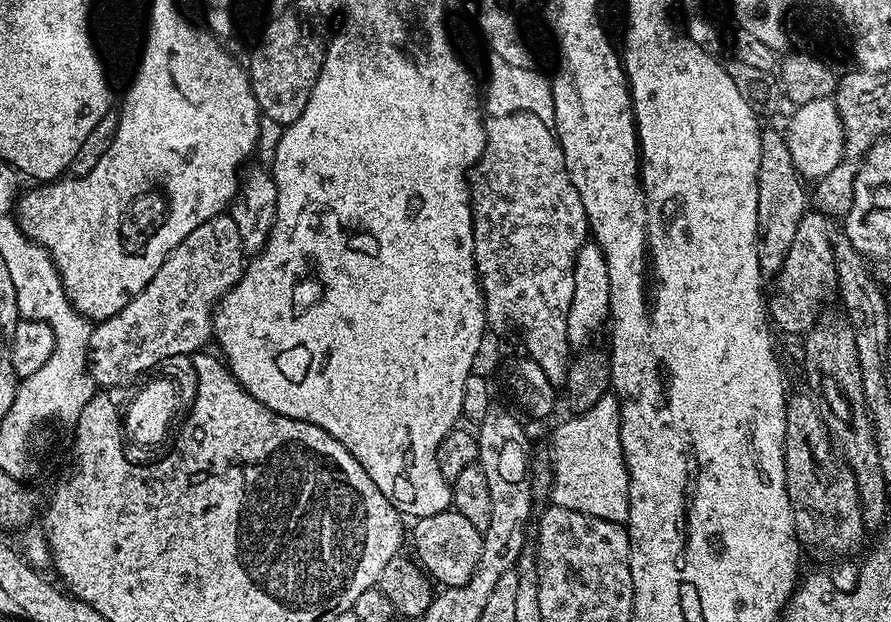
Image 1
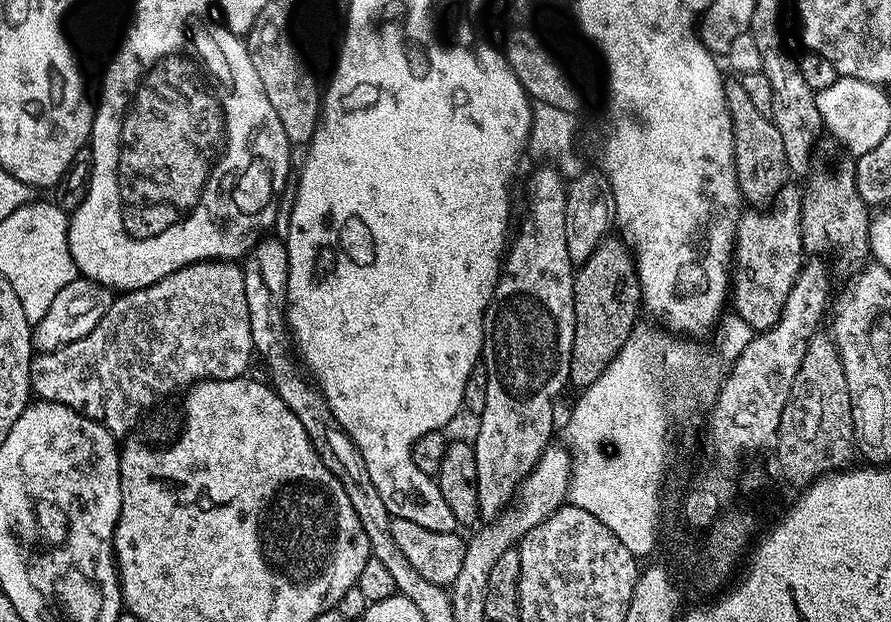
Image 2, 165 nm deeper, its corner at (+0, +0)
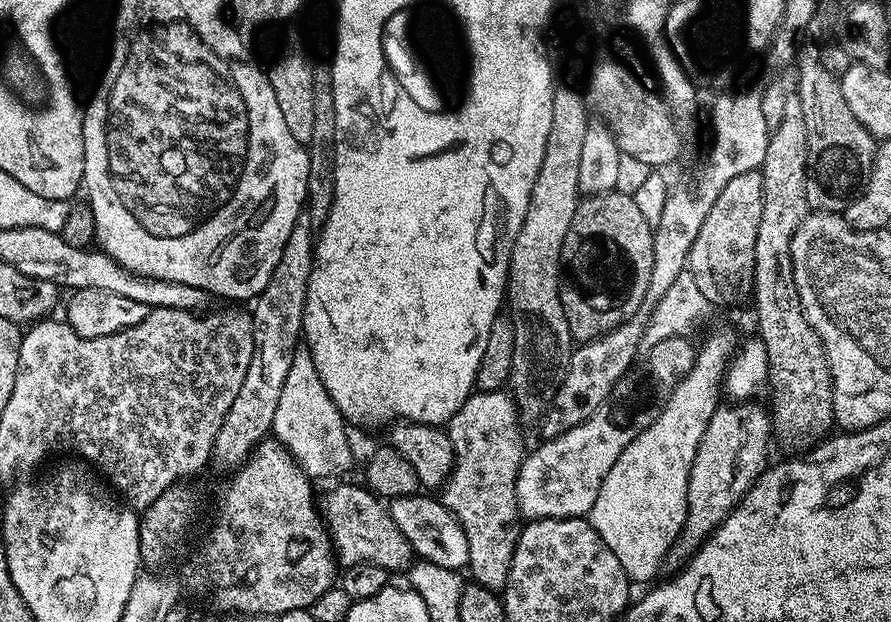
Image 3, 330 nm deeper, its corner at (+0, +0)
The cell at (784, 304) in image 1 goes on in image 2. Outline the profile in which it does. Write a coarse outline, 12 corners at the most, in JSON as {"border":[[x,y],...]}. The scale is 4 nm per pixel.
{"border":[[788,182],[736,227],[730,304],[775,326],[806,259]]}

